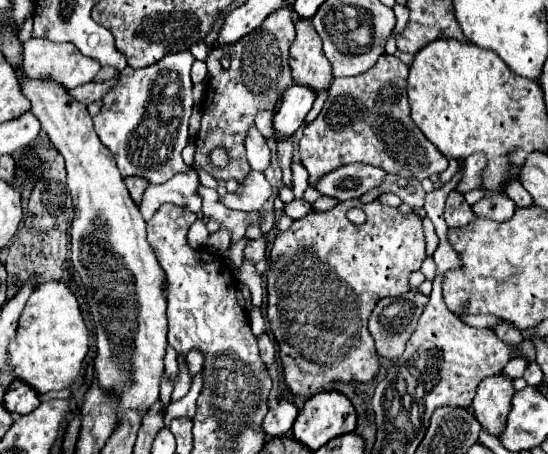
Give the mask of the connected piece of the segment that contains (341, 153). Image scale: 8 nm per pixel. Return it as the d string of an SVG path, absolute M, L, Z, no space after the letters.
M382 54L366 74L332 80L322 112L304 128L300 140L300 158L310 174L310 182L316 182L324 174L350 162L372 164L384 168L388 174L418 180L430 178L448 168L448 160L440 156L410 118L406 78L408 66L396 56Z

